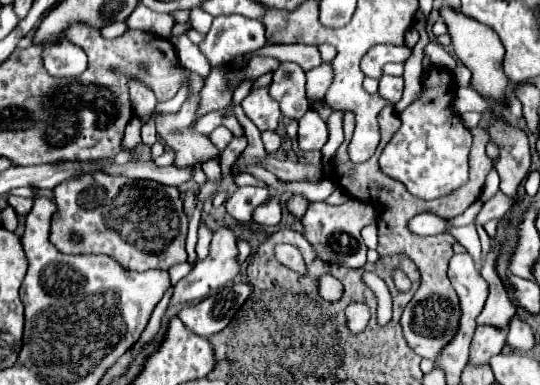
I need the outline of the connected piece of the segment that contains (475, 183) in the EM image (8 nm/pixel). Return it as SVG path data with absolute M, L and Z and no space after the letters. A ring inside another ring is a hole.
M388 106L380 112L378 116L378 122L380 122L380 132L382 132L382 140L378 144L378 150L376 154L364 162L364 164L354 164L352 166L352 160L348 158L348 142L352 138L352 132L354 132L354 114L352 112L346 112L344 116L344 142L342 146L338 148L336 152L336 158L334 158L334 168L332 168L332 176L334 176L334 182L346 190L348 196L360 200L360 202L368 202L368 204L376 204L376 208L380 208L378 212L378 218L376 218L376 226L378 226L378 252L380 254L392 254L392 252L402 252L406 256L410 256L410 260L418 266L420 270L420 276L422 276L422 282L420 282L420 288L418 292L412 296L412 300L406 304L406 314L402 314L402 330L404 330L404 338L408 342L408 346L422 358L428 358L428 360L434 360L440 350L452 340L452 336L456 334L458 330L458 318L460 318L460 308L458 308L458 296L446 276L446 270L448 270L448 262L450 258L454 256L452 252L452 246L454 246L454 238L450 234L438 234L438 236L418 236L414 234L410 228L408 228L408 222L412 216L418 216L420 212L434 212L436 216L458 216L462 214L472 202L476 202L480 198L480 192L484 188L484 180L486 180L486 174L490 172L492 164L490 164L490 158L486 156L484 148L486 148L486 142L488 142L488 120L480 120L478 126L474 126L470 130L472 134L472 148L470 148L470 178L464 186L456 188L456 192L450 192L448 196L442 196L442 198L436 198L436 200L420 200L420 198L414 198L406 188L404 184L392 180L390 176L386 176L380 166L378 166L378 156L380 152L384 150L386 142L394 136L394 132L400 128L400 118L398 114Z

